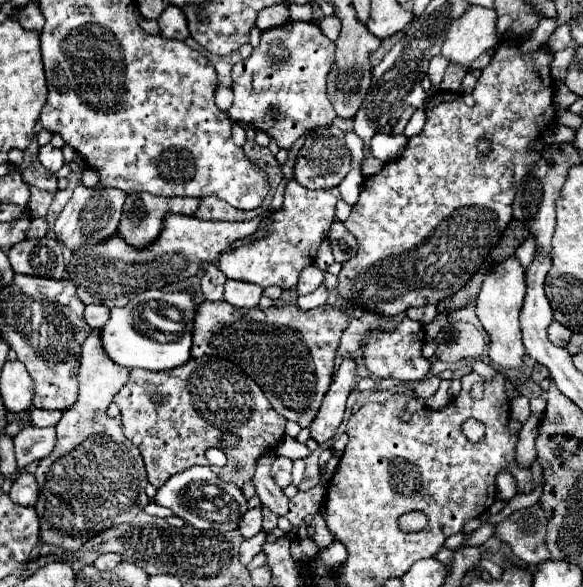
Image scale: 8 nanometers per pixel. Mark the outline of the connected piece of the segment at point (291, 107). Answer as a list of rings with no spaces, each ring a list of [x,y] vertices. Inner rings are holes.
[[[290,22],[280,28],[262,32],[260,46],[248,60],[232,68],[234,102],[228,116],[234,122],[252,124],[290,150],[292,144],[308,130],[328,126],[336,112],[326,98],[326,76],[334,62],[334,42],[330,42],[312,22]]]

